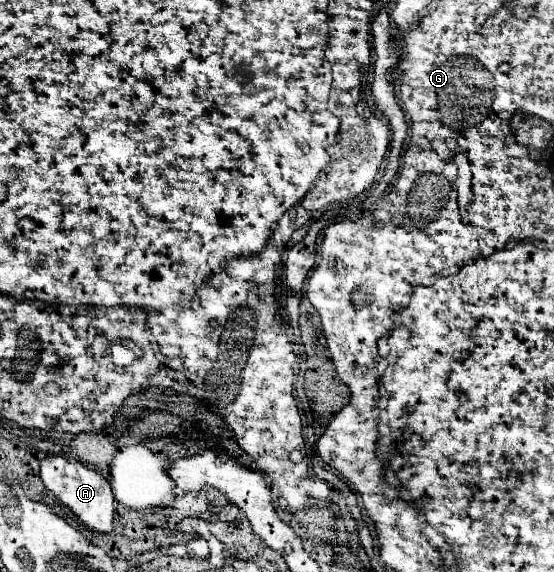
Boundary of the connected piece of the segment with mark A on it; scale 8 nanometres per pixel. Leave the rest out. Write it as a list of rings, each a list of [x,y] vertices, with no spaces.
[[[61,454],[61,456],[45,458],[41,462],[41,480],[73,514],[77,514],[83,520],[87,528],[101,534],[107,534],[113,530],[113,516],[115,516],[113,492],[109,482],[101,474],[85,468],[75,458]]]

